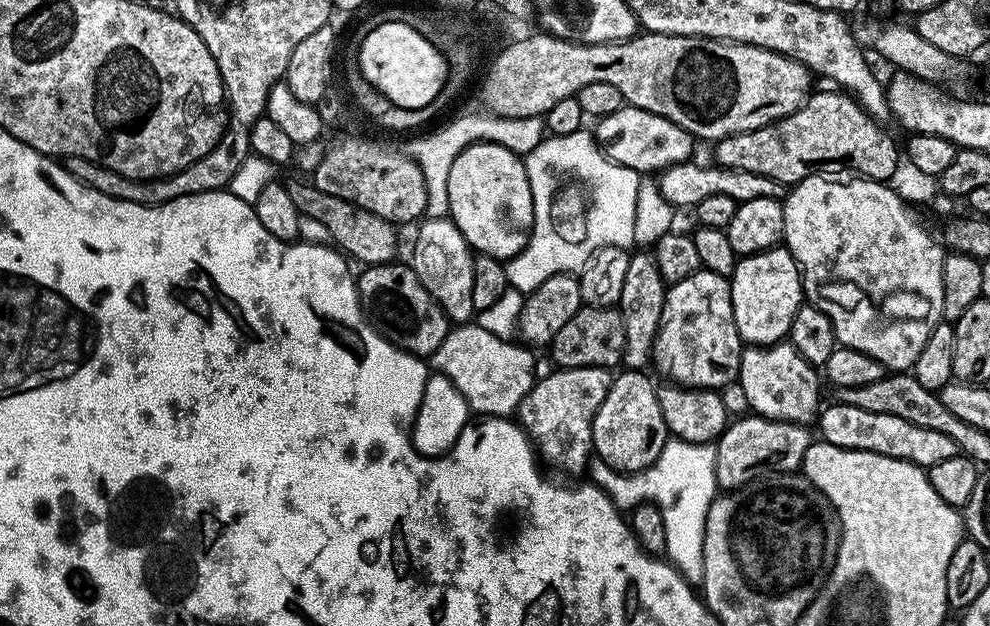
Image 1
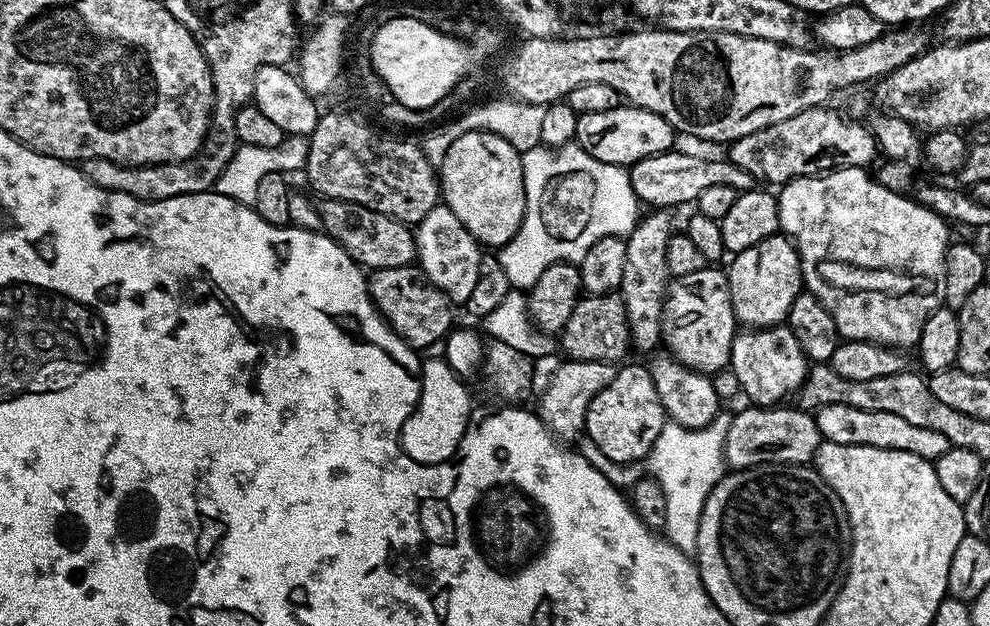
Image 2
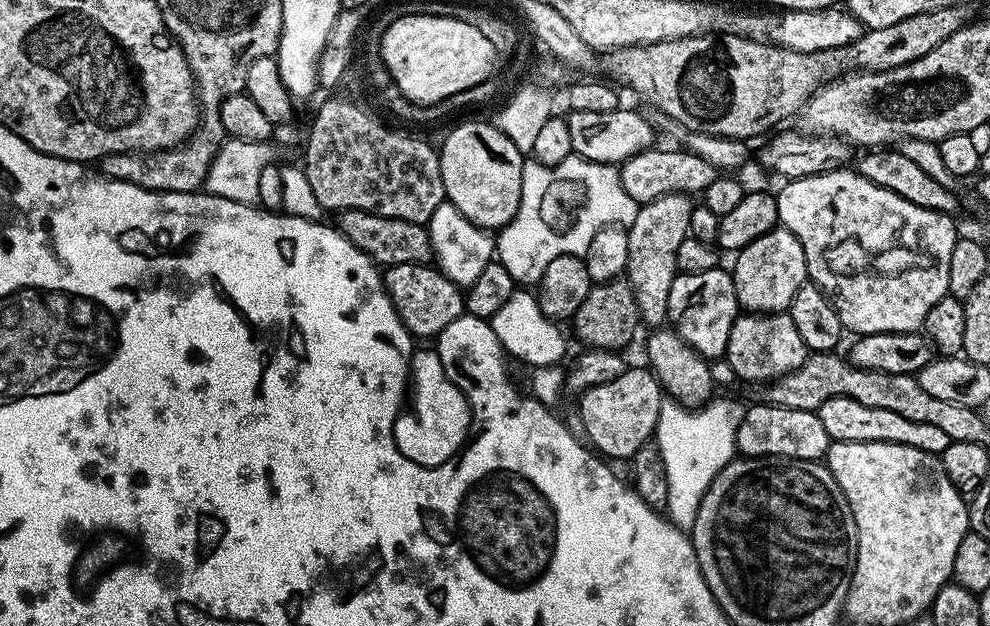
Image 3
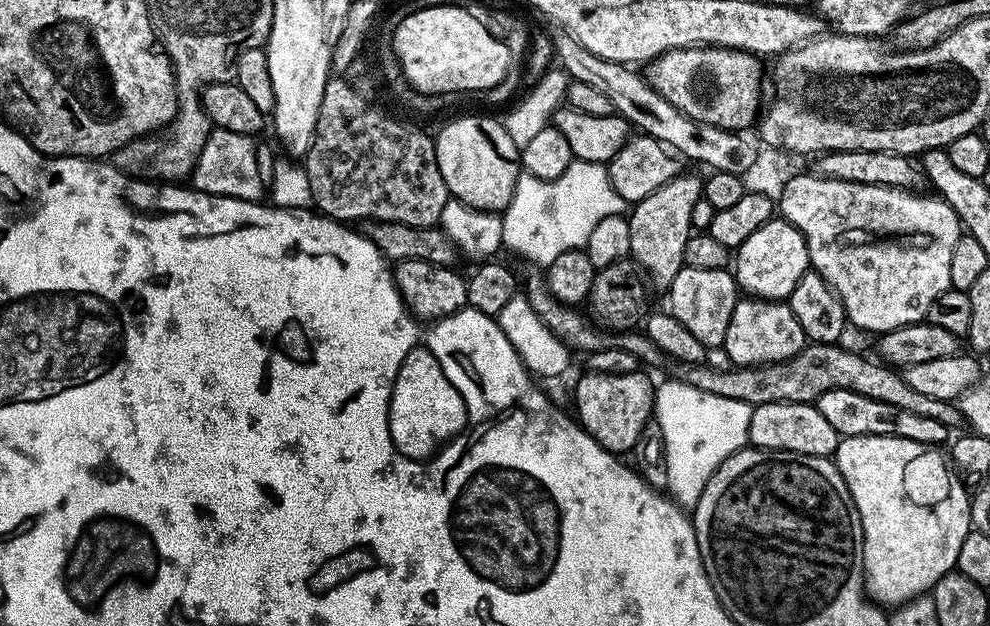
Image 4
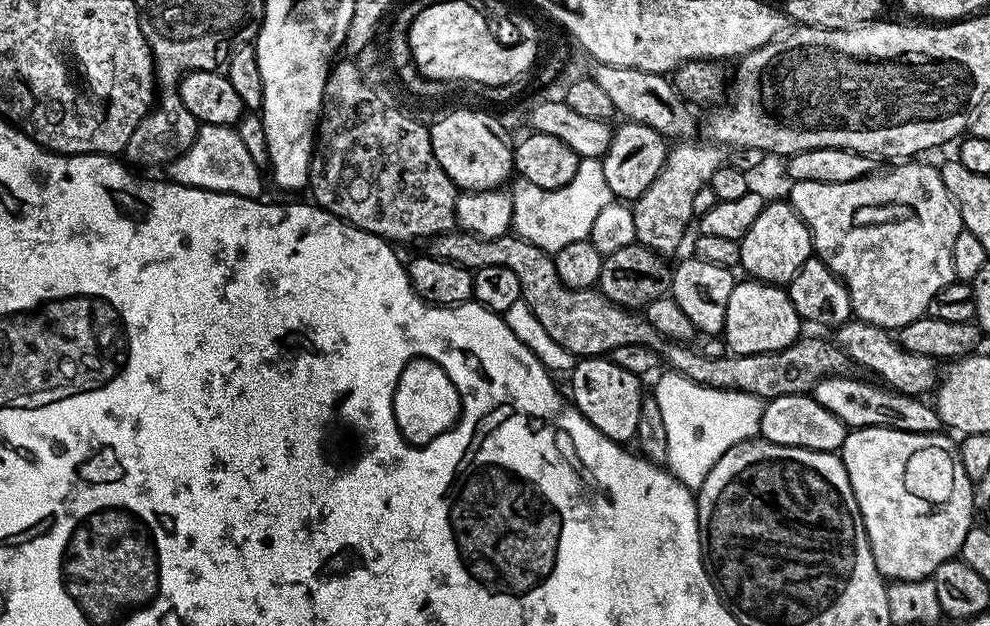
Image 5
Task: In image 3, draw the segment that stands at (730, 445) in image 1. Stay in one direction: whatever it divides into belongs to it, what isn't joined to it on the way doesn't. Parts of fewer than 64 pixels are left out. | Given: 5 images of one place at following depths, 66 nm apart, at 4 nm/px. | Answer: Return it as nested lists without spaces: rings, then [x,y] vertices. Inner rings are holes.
[[[756,402],[752,409],[749,407],[745,411],[736,435],[736,451],[744,458],[789,456],[791,460],[823,461],[827,457],[829,443],[826,426],[822,426],[816,412],[790,410],[763,402]]]

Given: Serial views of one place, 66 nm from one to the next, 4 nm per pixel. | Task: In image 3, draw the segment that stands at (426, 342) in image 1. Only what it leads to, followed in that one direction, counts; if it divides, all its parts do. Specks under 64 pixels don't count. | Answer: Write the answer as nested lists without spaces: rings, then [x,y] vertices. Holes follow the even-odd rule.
[[[431,263],[394,264],[385,267],[382,275],[384,278],[384,289],[387,290],[388,297],[392,300],[394,310],[398,314],[400,321],[406,326],[408,333],[413,337],[429,336],[429,338],[435,338],[439,336],[442,330],[446,330],[446,326],[450,326],[450,322],[454,322],[459,316],[465,315],[465,293],[454,282],[450,282],[450,278],[446,278],[446,274],[442,274],[440,269]]]

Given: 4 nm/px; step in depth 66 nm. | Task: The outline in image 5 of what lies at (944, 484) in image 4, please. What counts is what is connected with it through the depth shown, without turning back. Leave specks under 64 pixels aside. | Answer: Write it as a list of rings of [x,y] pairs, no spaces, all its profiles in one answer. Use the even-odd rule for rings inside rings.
[[[854,428],[840,447],[839,457],[846,466],[862,522],[878,566],[885,581],[926,580],[942,562],[959,557],[966,534],[974,527],[974,481],[962,470],[957,441],[940,432],[910,434],[889,428]]]

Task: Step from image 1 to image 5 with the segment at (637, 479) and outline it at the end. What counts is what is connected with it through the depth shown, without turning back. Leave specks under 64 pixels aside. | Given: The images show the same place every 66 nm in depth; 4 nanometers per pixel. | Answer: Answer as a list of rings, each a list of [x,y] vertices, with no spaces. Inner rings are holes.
[[[671,370],[665,373],[657,382],[654,395],[658,410],[662,410],[662,422],[666,422],[666,464],[672,475],[687,488],[699,490],[714,462],[718,462],[730,446],[751,440],[759,433],[764,404],[758,397],[745,392],[702,386]]]

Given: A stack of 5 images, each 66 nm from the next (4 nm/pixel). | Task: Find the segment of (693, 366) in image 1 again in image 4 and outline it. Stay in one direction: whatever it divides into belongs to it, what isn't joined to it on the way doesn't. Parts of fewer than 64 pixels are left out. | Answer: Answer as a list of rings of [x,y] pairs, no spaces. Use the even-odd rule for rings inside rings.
[[[685,266],[667,288],[667,307],[672,316],[704,344],[705,349],[723,345],[726,338],[726,326],[730,326],[730,318],[734,314],[734,306],[738,299],[735,275],[728,268],[722,270],[694,270]]]

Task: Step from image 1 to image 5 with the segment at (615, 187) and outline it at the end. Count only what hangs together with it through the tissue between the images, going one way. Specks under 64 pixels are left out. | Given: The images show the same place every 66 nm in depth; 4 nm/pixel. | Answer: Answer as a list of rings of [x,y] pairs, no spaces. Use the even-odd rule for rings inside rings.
[[[581,159],[578,170],[574,170],[574,178],[570,178],[566,186],[554,190],[542,190],[542,186],[522,179],[515,183],[516,189],[510,192],[515,235],[549,254],[562,250],[562,246],[570,246],[570,242],[589,239],[594,218],[614,200],[610,186],[606,186],[606,174],[602,174],[602,159]]]

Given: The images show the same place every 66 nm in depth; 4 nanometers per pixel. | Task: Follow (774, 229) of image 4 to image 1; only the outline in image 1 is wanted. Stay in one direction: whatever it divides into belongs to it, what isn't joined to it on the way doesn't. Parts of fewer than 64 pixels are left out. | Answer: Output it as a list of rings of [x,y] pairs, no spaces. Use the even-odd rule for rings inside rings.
[[[777,246],[753,256],[741,256],[730,277],[734,326],[741,341],[748,346],[778,344],[787,337],[790,322],[805,303],[804,281],[800,279],[800,265],[787,247]]]

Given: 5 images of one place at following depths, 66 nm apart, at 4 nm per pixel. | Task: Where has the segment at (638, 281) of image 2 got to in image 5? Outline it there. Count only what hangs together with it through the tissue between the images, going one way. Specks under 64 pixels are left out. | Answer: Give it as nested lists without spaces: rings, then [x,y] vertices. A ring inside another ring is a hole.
[[[676,142],[668,149],[668,157],[654,182],[650,182],[647,190],[638,197],[631,205],[634,214],[634,230],[636,231],[636,243],[646,246],[650,250],[661,254],[676,252],[680,248],[680,243],[684,240],[684,231],[688,228],[688,223],[694,220],[692,211],[694,210],[694,198],[698,190],[708,187],[710,178],[714,178],[714,170],[718,170],[722,163],[720,152],[712,144],[688,144],[692,142]]]

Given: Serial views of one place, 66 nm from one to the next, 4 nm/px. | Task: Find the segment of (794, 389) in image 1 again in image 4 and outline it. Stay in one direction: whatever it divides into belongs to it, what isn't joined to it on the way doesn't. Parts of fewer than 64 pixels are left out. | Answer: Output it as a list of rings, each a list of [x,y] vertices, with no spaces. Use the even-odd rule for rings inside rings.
[[[737,299],[730,326],[726,326],[723,346],[738,368],[754,368],[758,364],[773,364],[797,356],[809,343],[808,335],[802,330],[794,310],[787,302],[778,300]]]

